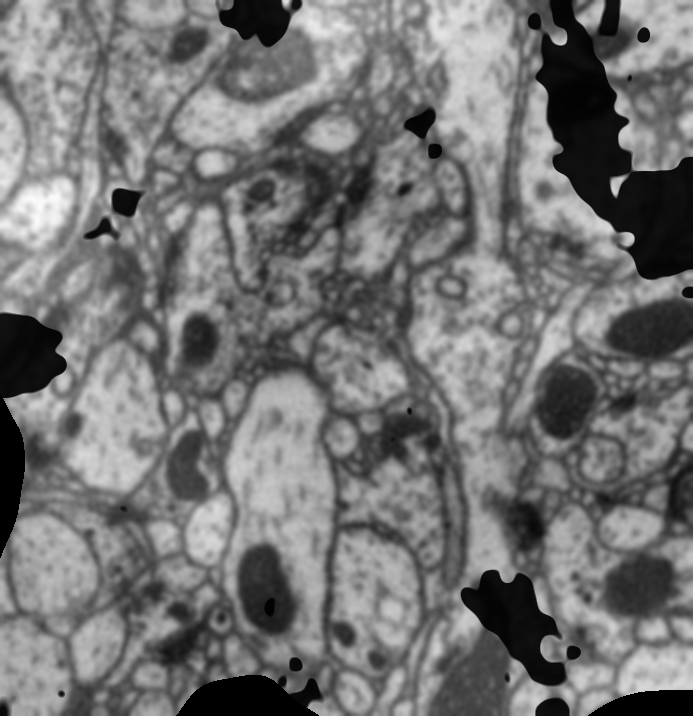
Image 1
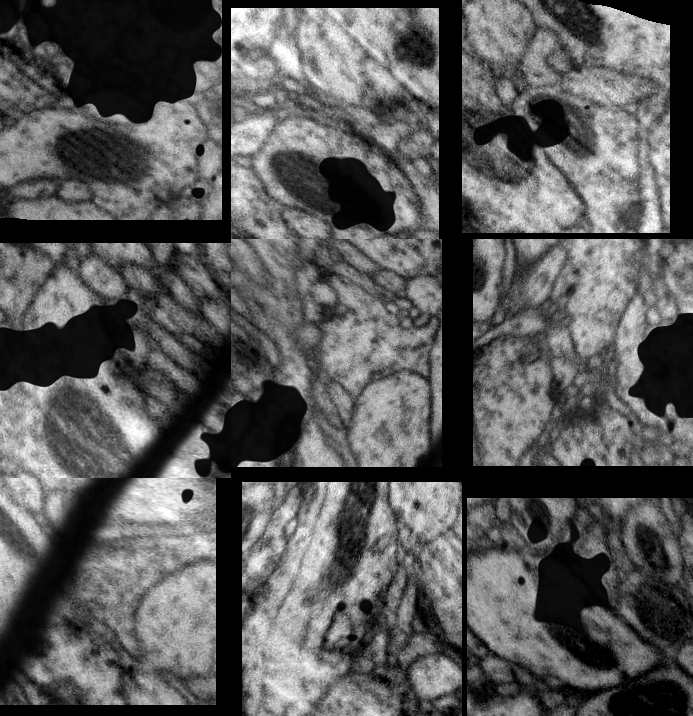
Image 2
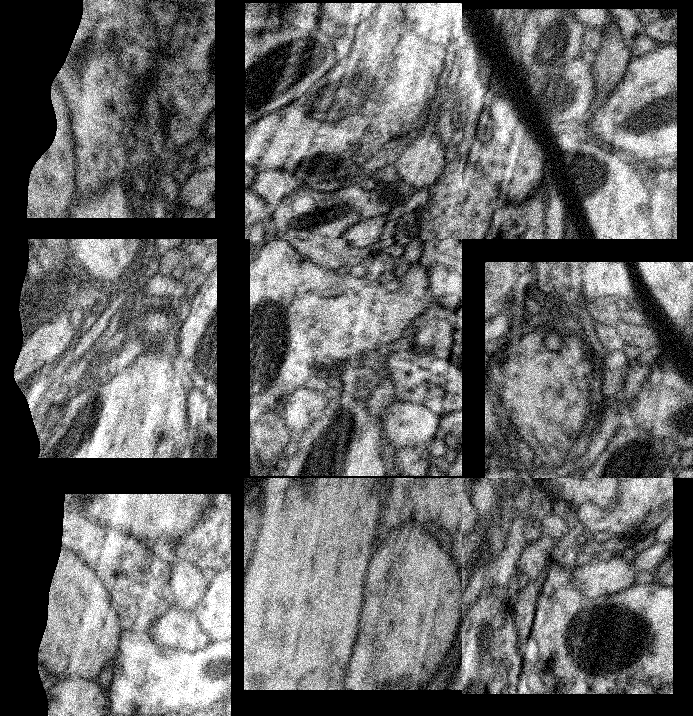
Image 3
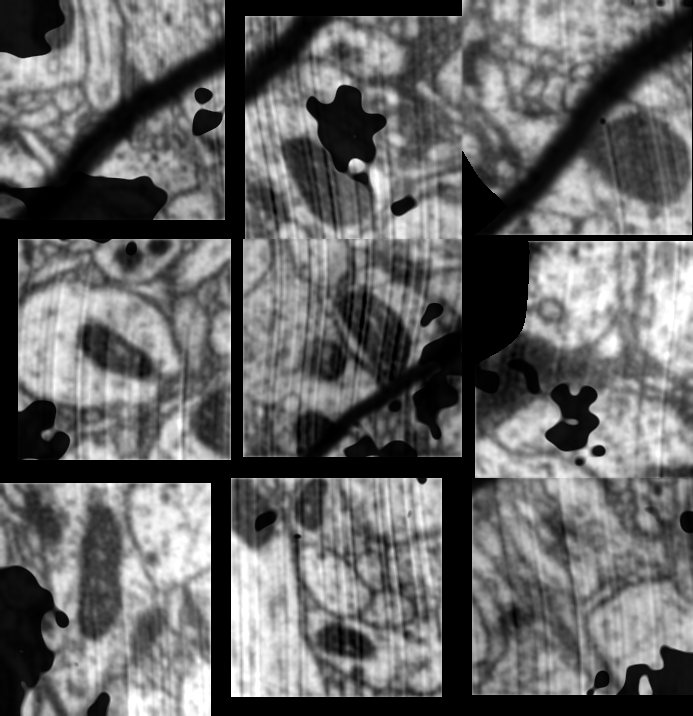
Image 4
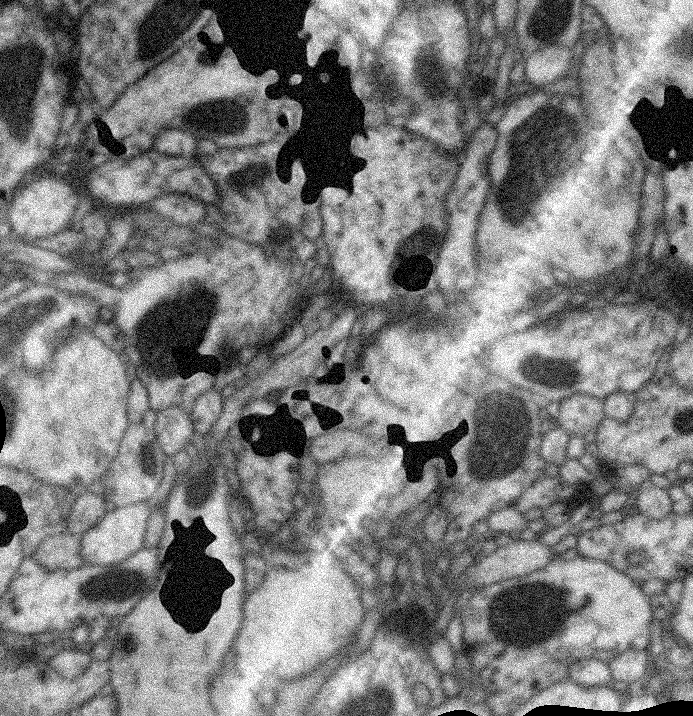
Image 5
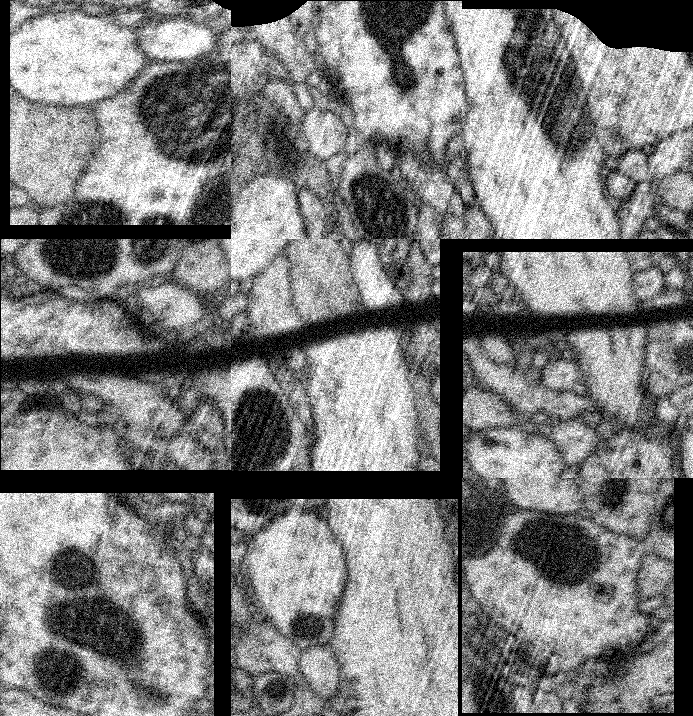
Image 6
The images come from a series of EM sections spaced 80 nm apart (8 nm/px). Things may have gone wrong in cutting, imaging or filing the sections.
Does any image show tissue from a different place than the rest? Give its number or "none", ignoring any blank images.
6

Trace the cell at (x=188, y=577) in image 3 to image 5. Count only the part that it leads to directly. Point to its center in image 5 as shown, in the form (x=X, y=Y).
(x=89, y=511)

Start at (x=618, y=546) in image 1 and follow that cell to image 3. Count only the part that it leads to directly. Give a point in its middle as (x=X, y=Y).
(x=614, y=577)

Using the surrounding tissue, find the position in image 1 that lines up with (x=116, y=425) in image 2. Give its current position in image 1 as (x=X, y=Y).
(x=178, y=332)

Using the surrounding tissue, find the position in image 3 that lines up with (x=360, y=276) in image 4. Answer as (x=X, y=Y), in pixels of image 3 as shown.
(x=308, y=20)

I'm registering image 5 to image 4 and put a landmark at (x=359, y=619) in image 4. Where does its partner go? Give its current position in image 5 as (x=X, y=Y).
(x=92, y=565)

